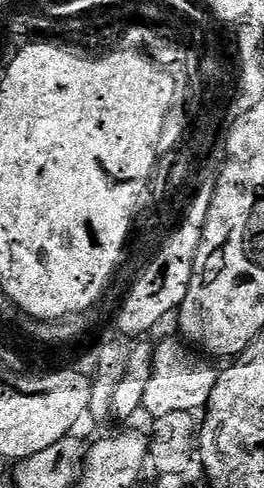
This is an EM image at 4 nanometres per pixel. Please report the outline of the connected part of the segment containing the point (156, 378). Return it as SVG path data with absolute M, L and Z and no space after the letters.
M180 339L177 340L165 340L154 347L151 379L147 384L142 404L144 413L148 413L152 419L163 417L172 412L187 411L196 413L204 409L210 400L211 390L214 389L219 375L215 368L213 370L207 364L209 362L204 357L201 357L198 353L193 354L190 347L187 347Z

